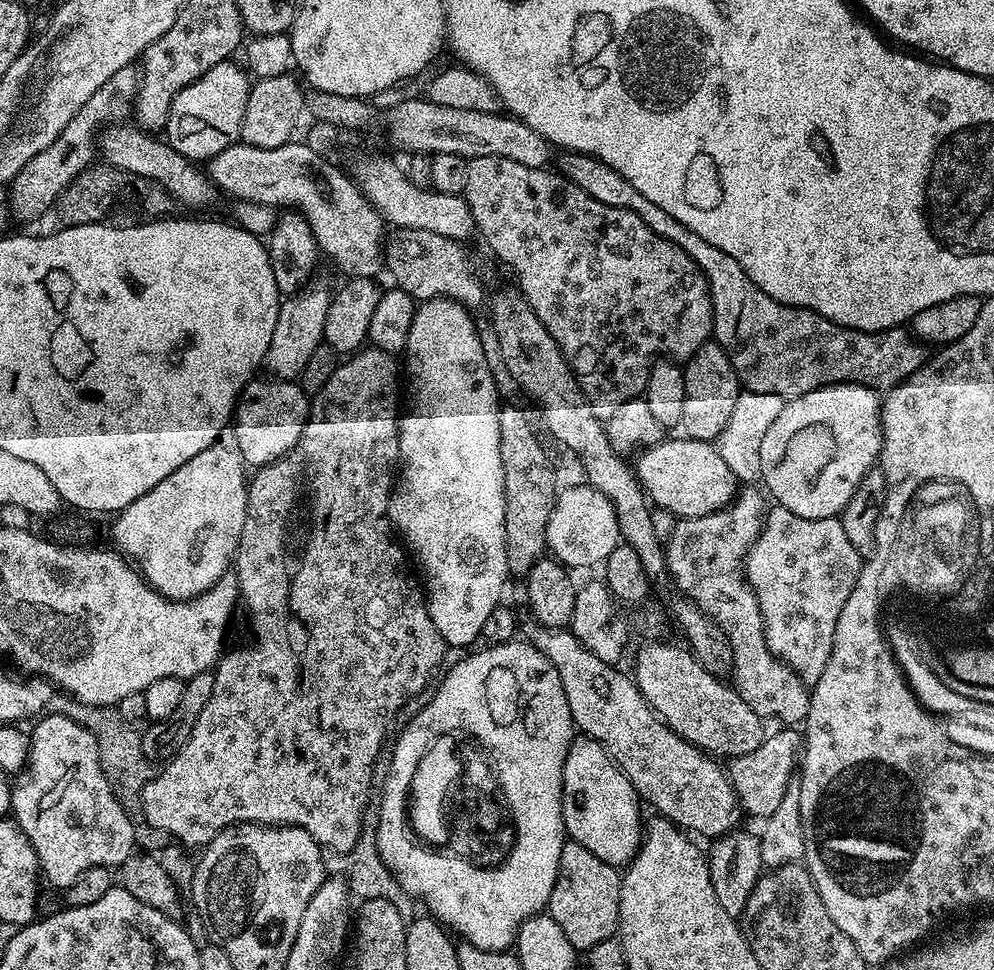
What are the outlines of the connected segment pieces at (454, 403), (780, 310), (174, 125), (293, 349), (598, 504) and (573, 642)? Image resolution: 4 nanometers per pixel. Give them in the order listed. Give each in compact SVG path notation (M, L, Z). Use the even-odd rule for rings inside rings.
M441 298L438 300L425 300L419 305L414 314L414 318L410 322L410 334L408 335L408 347L406 349L406 356L409 356L408 360L408 372L412 375L412 384L416 387L416 393L412 396L412 409L408 413L405 411L403 415L400 416L400 459L402 461L402 467L398 472L398 479L394 484L394 491L392 497L388 499L388 521L392 523L393 529L398 533L399 539L403 541L405 545L410 549L412 547L411 555L414 557L416 555L416 560L420 563L420 568L424 571L423 579L426 581L426 599L428 602L428 609L430 610L430 618L434 622L434 626L438 626L438 634L442 634L445 645L451 646L452 644L456 648L467 649L469 646L467 644L472 644L475 640L479 641L482 637L482 626L486 623L486 618L490 614L490 610L494 610L500 603L502 603L502 597L500 596L504 592L504 583L510 580L508 574L508 567L506 566L506 526L504 525L504 519L506 518L506 498L504 497L504 475L502 474L502 450L500 449L499 444L499 414L502 407L502 400L499 400L496 397L496 389L498 389L498 383L495 377L493 376L493 369L488 368L488 360L484 357L484 344L480 341L480 332L476 329L476 324L472 321L473 313L469 309L465 308L464 305L460 304L454 299L451 298Z
M568 150L561 156L564 157L560 160L558 171L567 180L574 182L578 190L586 190L590 198L598 198L598 202L606 202L606 206L625 208L638 214L638 218L642 218L642 222L646 222L646 226L650 226L654 234L686 250L686 254L690 254L692 261L704 271L704 277L708 279L708 295L712 297L712 331L715 343L720 344L722 350L726 350L736 371L736 377L747 391L791 398L810 394L810 390L825 388L827 384L861 384L867 388L887 390L913 376L924 365L924 361L929 359L929 349L917 340L907 327L887 328L881 332L844 328L840 324L822 318L822 314L805 308L792 308L789 304L770 298L770 294L766 294L761 288L754 286L754 282L750 282L746 270L742 270L742 266L738 266L738 262L734 262L730 254L722 254L718 246L710 246L710 242L698 238L698 234L682 226L682 222L666 214L662 206L654 206L650 198L638 194L638 190L634 190L634 186L630 186L630 182L626 182L626 178L622 178L618 170L610 170L606 162L595 160L592 156L581 152Z
M231 59L206 70L202 78L190 82L174 98L166 125L166 143L178 154L193 162L207 162L214 154L222 154L231 144L240 140L242 114L246 114L246 98L250 76ZM201 160L201 161L200 161Z
M309 283L301 292L281 299L278 322L274 322L274 335L270 338L270 350L266 361L266 368L272 371L269 373L275 379L295 381L310 361L314 350L324 344L326 314L332 305L333 293L327 292L322 285L316 283Z
M584 482L565 492L563 489L556 497L556 505L546 526L546 542L547 551L569 570L603 565L604 559L621 543L618 518L610 498Z
M532 622L528 628L527 643L534 645L542 655L558 670L558 678L562 678L562 690L566 690L566 702L570 702L570 714L577 729L583 735L596 740L608 751L608 756L626 774L626 778L634 786L641 801L652 808L657 808L663 819L670 821L677 828L689 833L697 832L700 836L715 838L725 836L733 831L742 817L740 799L736 797L734 786L728 781L727 771L719 759L713 758L703 748L697 748L688 740L683 740L669 724L664 723L656 711L646 702L644 695L638 690L635 679L619 667L602 662L602 658L594 658L582 642L570 630L546 628L539 622Z

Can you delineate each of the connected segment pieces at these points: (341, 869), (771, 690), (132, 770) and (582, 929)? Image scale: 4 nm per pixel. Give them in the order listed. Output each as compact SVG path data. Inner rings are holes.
M369 799L367 807L364 809L363 824L360 827L358 842L344 853L335 853L326 864L327 871L334 876L343 878L348 885L349 893L358 900L366 901L374 898L382 898L384 901L392 902L398 909L398 914L402 917L404 925L409 926L417 919L416 902L407 891L397 882L397 878L392 871L381 860L377 850L377 830L381 824L381 810L377 799Z
M744 486L737 491L736 499L728 507L714 514L689 520L677 519L672 537L669 540L667 537L666 540L667 575L672 576L673 582L680 587L679 591L683 595L693 600L724 631L724 637L732 647L730 680L733 680L731 683L742 698L742 702L746 702L746 706L750 706L750 710L754 710L754 714L761 718L767 718L769 721L781 720L779 723L784 726L796 726L808 717L809 685L802 683L798 674L794 674L794 670L790 670L790 666L783 664L766 646L762 610L758 606L754 590L744 575L744 559L748 556L750 546L754 546L758 534L764 528L766 515L764 500L766 501L765 493L759 487Z
M64 694L59 697L61 700L57 702L54 708L55 715L65 716L74 722L78 722L86 730L90 730L90 734L94 734L94 738L98 742L98 754L100 755L100 768L106 774L108 784L112 791L116 793L117 800L120 805L128 811L133 821L143 821L142 802L140 801L140 792L144 789L144 784L150 779L149 773L144 773L150 768L149 760L144 757L144 751L140 745L141 733L135 732L130 725L124 721L124 716L115 707L94 706L93 704L83 704L80 700Z
M568 840L558 858L558 874L548 899L547 915L562 926L562 934L570 938L570 946L587 950L617 935L620 927L620 881L617 865L602 862L586 846Z

